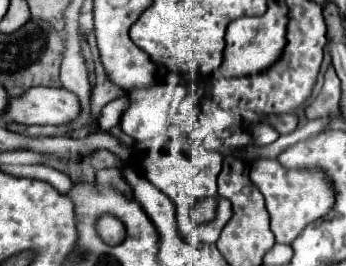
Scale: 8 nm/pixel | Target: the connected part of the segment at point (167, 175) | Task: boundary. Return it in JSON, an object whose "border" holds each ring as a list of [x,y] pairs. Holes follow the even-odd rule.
{"border":[[[142,151],[140,153],[140,165],[144,169],[146,179],[174,201],[174,205],[178,209],[178,227],[180,227],[180,231],[186,237],[196,237],[204,243],[216,243],[222,227],[226,225],[233,213],[230,201],[218,197],[218,191],[216,191],[216,179],[220,175],[220,153],[206,151],[198,157],[190,157],[186,153],[160,151],[160,153],[150,155],[148,151]],[[204,197],[216,197],[218,199],[218,211],[216,211],[216,217],[214,217],[216,221],[195,224],[195,218],[190,216],[190,210],[194,208],[198,199],[204,199]]]}

